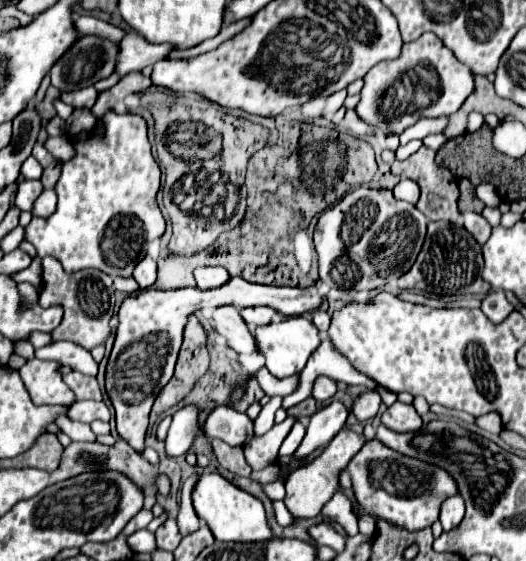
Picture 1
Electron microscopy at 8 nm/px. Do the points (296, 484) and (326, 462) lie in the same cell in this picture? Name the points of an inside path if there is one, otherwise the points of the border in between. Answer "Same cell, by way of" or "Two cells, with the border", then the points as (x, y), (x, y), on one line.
Same cell, by way of (311, 474)

